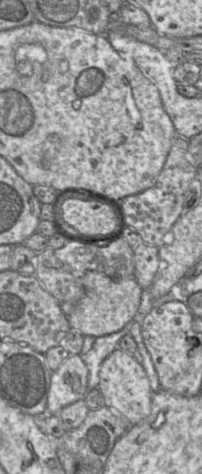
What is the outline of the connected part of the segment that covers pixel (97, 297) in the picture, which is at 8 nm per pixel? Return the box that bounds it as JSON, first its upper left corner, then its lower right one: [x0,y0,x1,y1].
[67,271,143,337]

